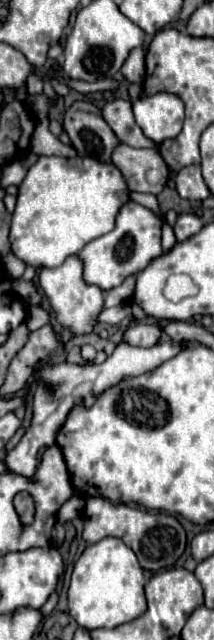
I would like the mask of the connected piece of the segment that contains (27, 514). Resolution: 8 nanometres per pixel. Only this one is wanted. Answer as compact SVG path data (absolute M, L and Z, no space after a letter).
M24 493L24 503L16 503L16 509L18 509L18 507L22 507L20 519L22 519L24 523L32 523L32 521L34 521L34 501L32 501L32 497L30 497L28 493Z

